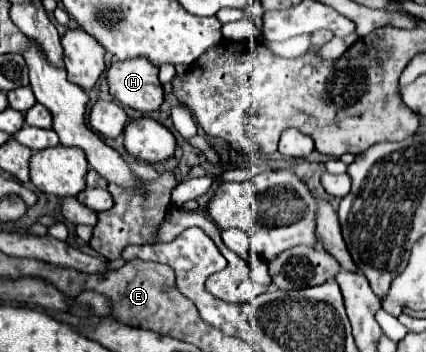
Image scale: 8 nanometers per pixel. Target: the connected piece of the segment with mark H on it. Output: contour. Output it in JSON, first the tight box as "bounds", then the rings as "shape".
{"bounds":[107,59,163,113],"shape":[[[147,59],[113,63],[107,71],[109,93],[125,107],[143,113],[155,111],[163,103],[163,87],[157,73],[159,69],[155,69],[153,63],[147,63]]]}

